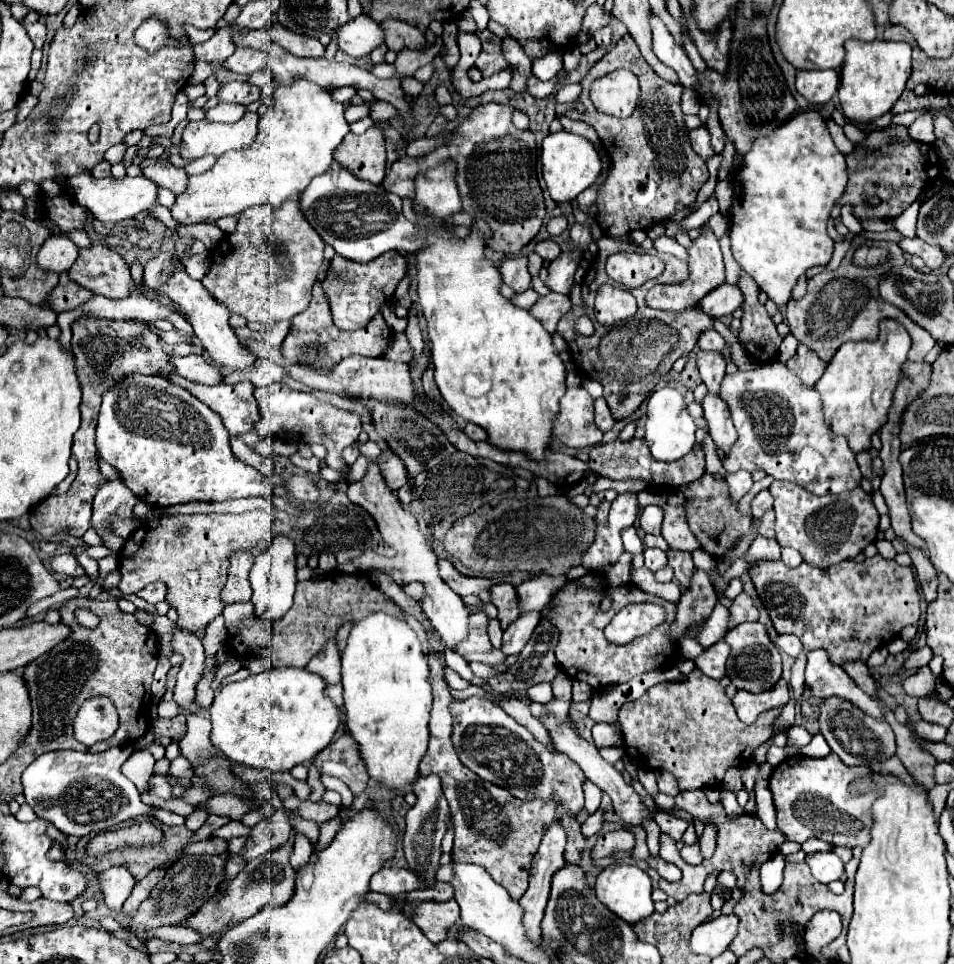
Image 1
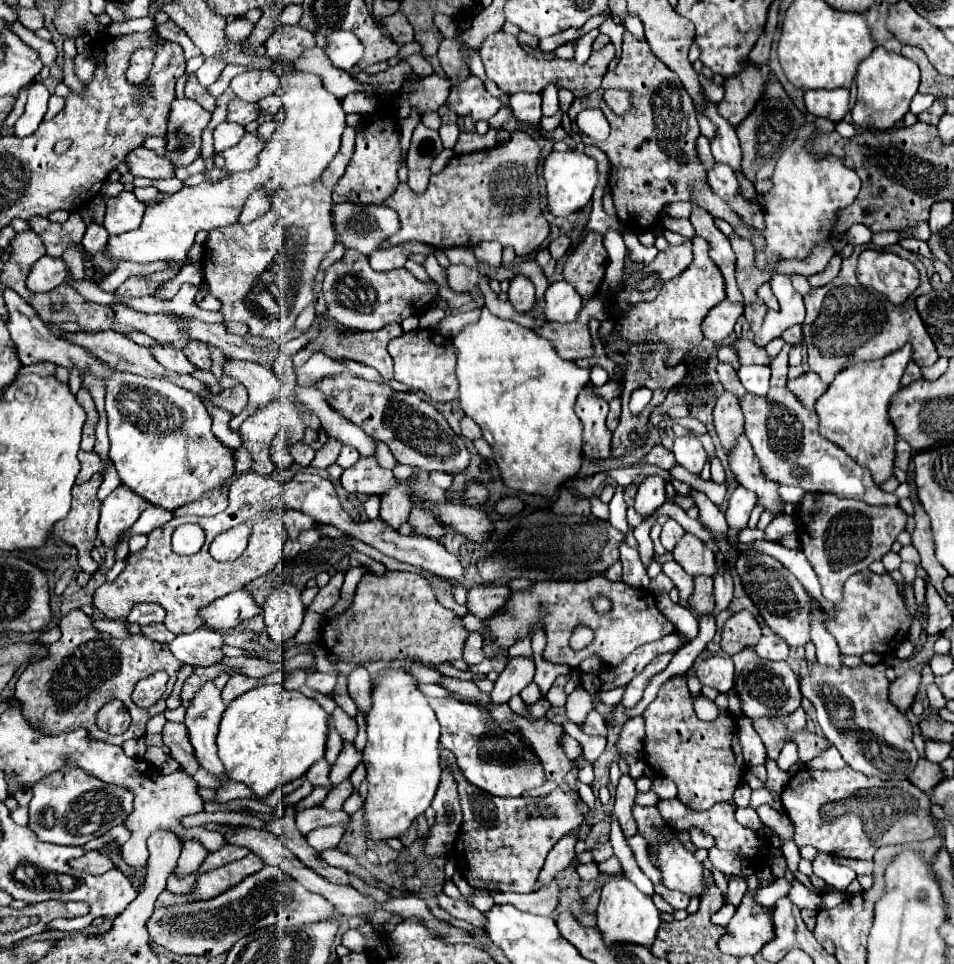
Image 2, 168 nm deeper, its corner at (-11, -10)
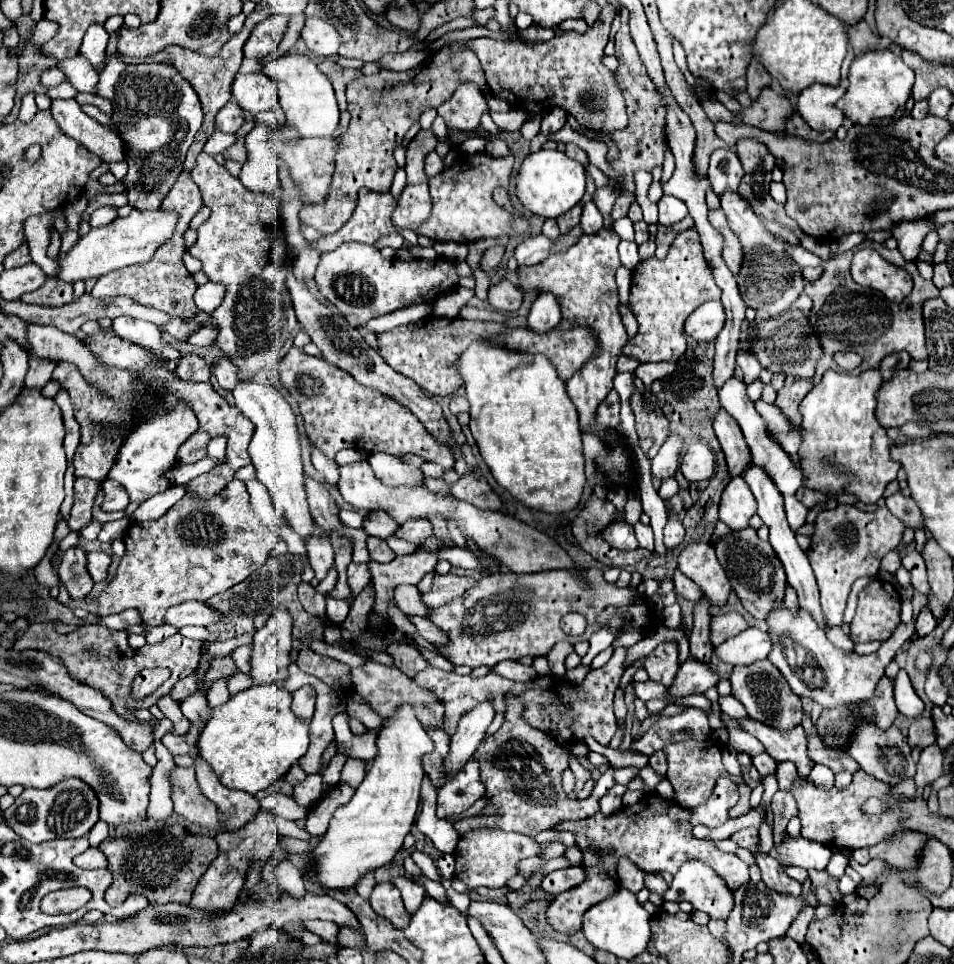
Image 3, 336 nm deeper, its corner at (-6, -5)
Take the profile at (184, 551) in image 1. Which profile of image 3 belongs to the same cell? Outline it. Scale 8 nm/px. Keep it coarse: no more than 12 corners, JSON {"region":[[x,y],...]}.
{"region":[[242,480],[132,522],[100,616],[206,602],[276,536]]}

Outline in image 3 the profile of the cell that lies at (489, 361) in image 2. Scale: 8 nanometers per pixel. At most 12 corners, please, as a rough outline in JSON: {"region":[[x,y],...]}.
{"region":[[476,340],[458,370],[494,480],[578,508],[576,406],[542,354]]}

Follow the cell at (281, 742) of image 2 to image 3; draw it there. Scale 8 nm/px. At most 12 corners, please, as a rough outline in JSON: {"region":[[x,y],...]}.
{"region":[[278,686],[212,710],[198,754],[232,790],[256,794],[308,750]]}

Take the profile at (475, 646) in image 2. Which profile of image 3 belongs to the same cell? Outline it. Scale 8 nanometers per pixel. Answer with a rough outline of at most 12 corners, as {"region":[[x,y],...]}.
{"region":[[408,616],[418,636],[428,642],[446,642],[444,634],[422,616]]}

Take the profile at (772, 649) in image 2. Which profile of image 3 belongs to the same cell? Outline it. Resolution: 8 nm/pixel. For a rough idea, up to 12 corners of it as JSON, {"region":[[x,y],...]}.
{"region":[[748,628],[714,654],[732,666],[750,666],[770,652],[770,636]]}

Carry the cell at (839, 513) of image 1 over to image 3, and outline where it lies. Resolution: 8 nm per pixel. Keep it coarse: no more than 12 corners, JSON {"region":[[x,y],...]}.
{"region":[[886,506],[816,516],[806,554],[826,628],[850,586],[874,578],[904,524]]}

